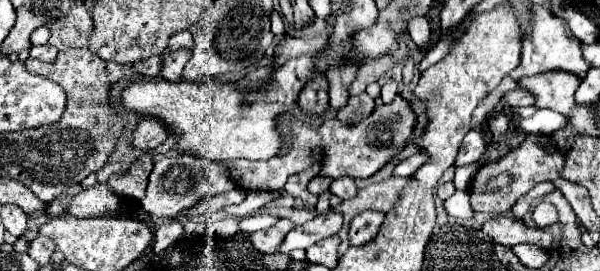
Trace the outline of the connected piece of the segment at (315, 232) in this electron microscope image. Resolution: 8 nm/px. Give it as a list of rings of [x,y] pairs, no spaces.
[[[326,211],[326,213],[318,215],[316,219],[308,221],[306,225],[292,229],[284,239],[280,253],[288,253],[294,249],[308,249],[310,245],[314,245],[322,239],[328,239],[330,235],[336,235],[340,227],[342,227],[342,215],[334,213],[334,211]]]

